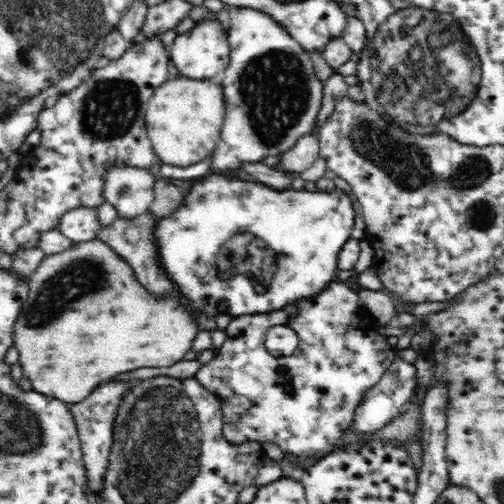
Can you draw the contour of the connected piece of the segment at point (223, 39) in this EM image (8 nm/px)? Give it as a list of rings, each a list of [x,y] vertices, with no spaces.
[[[216,18],[197,22],[194,28],[188,32],[177,35],[170,54],[180,75],[194,80],[218,79],[222,75],[223,69],[229,64],[230,45],[227,39],[227,30]]]

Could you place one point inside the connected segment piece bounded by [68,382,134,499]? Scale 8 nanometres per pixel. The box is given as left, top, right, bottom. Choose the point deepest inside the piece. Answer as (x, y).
(94, 417)

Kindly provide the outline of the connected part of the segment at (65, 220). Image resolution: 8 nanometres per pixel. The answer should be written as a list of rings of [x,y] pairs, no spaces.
[[[78,207],[70,209],[59,220],[59,230],[70,238],[73,243],[85,243],[96,239],[97,234],[104,228],[98,220],[95,208]]]

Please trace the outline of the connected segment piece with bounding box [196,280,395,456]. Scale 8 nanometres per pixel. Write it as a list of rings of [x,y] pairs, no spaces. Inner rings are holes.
[[[336,280],[332,281],[328,287],[320,292],[316,298],[303,299],[301,302],[290,304],[288,307],[282,308],[280,311],[272,311],[266,313],[258,313],[257,315],[242,315],[236,320],[231,320],[230,324],[227,324],[225,328],[227,339],[224,341],[224,346],[220,348],[220,360],[224,362],[208,362],[198,374],[198,383],[202,383],[202,387],[210,390],[212,394],[222,394],[224,396],[224,404],[222,404],[223,421],[225,428],[223,429],[224,438],[230,443],[245,443],[250,442],[274,442],[284,452],[293,452],[298,456],[318,456],[320,453],[330,453],[331,449],[335,448],[335,442],[338,442],[343,437],[344,430],[351,427],[354,412],[358,408],[362,400],[369,391],[382,380],[382,376],[386,373],[386,370],[390,368],[390,364],[395,360],[395,349],[386,342],[387,338],[378,334],[378,326],[374,320],[368,318],[368,314],[362,310],[360,306],[360,297],[358,293],[352,288],[344,285],[344,283]],[[273,326],[286,326],[296,331],[299,338],[297,350],[294,355],[288,357],[288,359],[278,359],[266,350],[265,338],[266,333]]]

